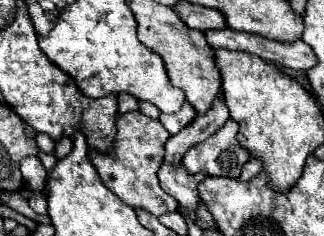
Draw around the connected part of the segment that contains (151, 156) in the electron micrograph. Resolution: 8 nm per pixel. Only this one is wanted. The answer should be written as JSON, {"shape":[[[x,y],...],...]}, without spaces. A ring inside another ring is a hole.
{"shape":[[[128,112],[128,114],[120,116],[116,126],[118,126],[118,134],[116,134],[112,152],[100,154],[100,152],[92,150],[92,154],[90,154],[92,164],[96,166],[102,182],[124,204],[128,204],[134,210],[142,208],[156,218],[166,212],[174,212],[178,208],[178,204],[172,196],[168,196],[160,188],[158,176],[156,176],[156,172],[164,160],[164,144],[170,138],[168,130],[160,124],[160,120],[152,120],[152,118],[144,116],[142,112]]]}

